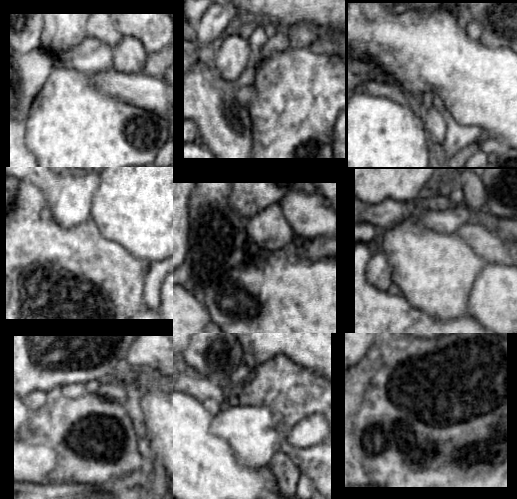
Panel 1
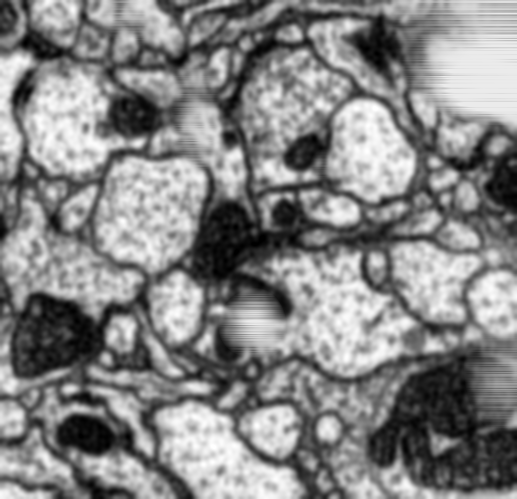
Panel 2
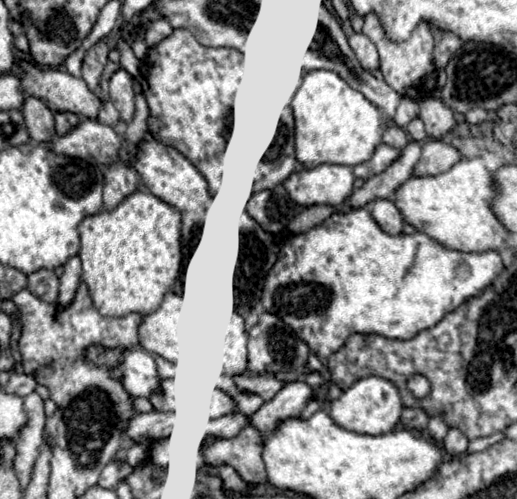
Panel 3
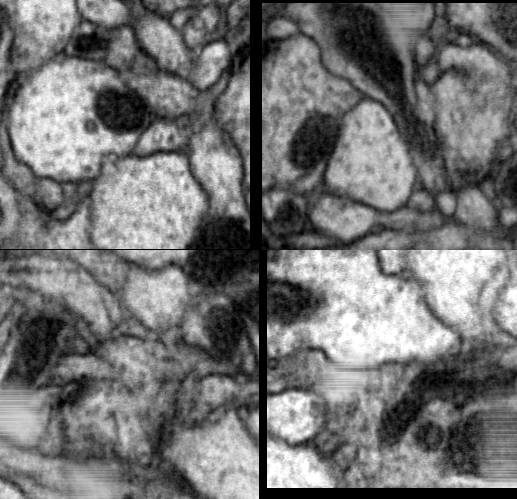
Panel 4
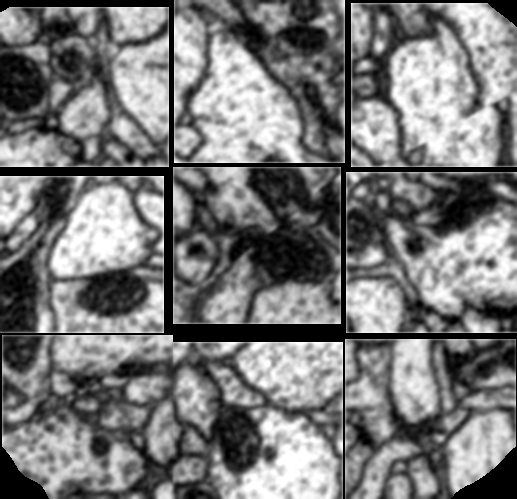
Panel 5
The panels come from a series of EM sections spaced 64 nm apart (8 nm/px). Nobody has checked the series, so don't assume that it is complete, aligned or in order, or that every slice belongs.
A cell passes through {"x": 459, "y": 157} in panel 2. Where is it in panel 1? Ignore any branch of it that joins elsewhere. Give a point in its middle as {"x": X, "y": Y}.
{"x": 459, "y": 137}

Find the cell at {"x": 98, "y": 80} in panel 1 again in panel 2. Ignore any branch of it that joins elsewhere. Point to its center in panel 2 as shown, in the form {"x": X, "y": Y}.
{"x": 161, "y": 88}

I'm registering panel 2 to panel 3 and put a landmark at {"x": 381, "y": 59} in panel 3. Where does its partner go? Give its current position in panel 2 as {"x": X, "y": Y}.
{"x": 438, "y": 119}

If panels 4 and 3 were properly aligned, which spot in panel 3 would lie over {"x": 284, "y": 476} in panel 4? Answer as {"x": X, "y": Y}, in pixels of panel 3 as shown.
{"x": 393, "y": 461}

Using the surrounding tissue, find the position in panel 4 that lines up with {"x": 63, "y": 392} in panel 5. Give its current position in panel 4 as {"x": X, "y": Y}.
{"x": 270, "y": 23}

